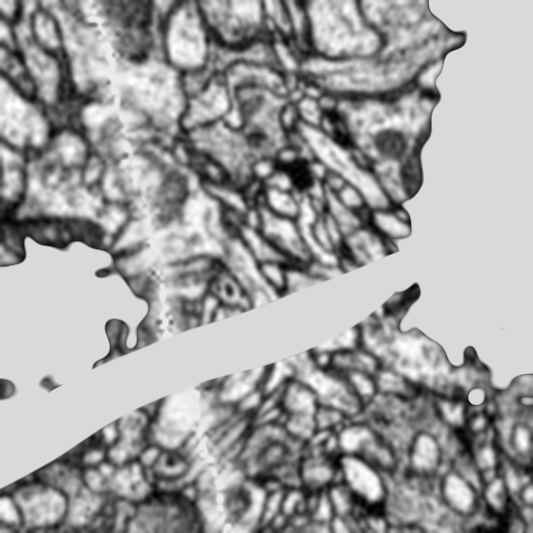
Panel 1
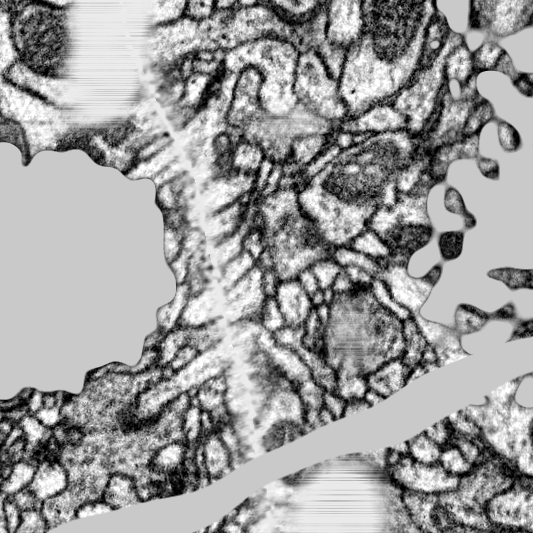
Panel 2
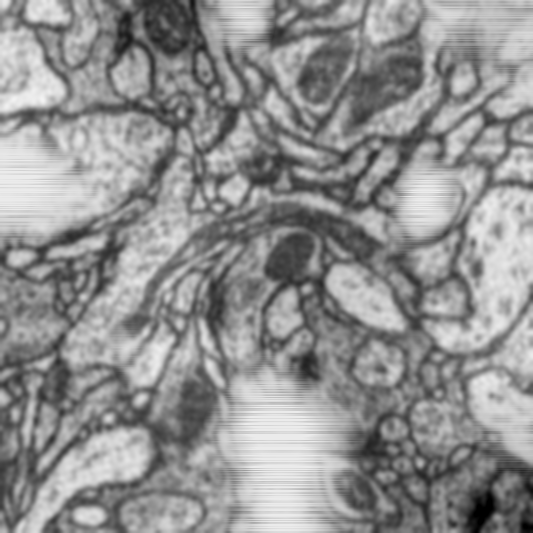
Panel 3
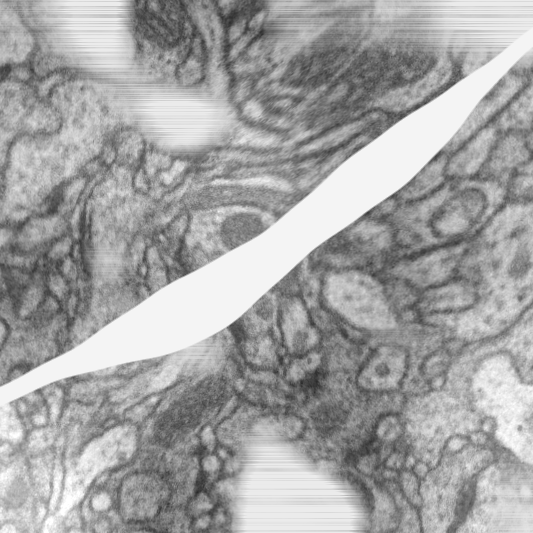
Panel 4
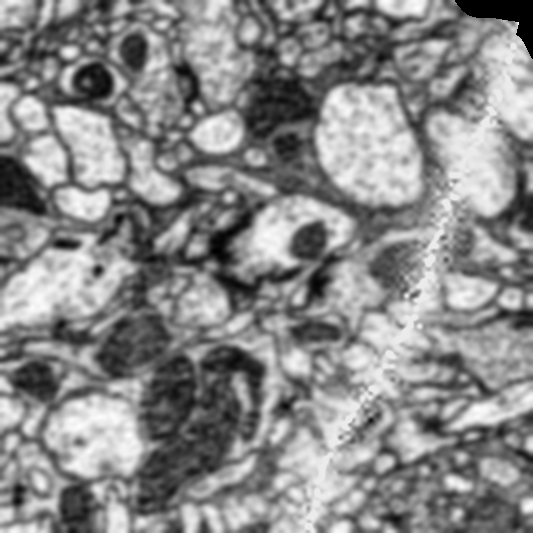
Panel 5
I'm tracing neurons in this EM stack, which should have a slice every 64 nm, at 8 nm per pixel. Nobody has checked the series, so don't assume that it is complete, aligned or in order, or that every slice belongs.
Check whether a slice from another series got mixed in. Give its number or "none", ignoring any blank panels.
5

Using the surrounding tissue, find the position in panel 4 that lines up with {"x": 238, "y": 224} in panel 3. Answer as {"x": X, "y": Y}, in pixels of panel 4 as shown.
{"x": 175, "y": 203}

